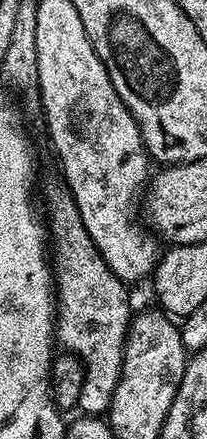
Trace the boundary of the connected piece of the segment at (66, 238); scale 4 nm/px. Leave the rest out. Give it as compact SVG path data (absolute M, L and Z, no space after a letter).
M59 187L54 189L46 197L46 209L50 212L50 221L48 217L48 233L54 236L54 249L52 245L52 272L54 275L54 284L56 286L56 316L54 319L54 336L57 344L62 344L61 347L65 352L74 354L82 360L84 367L84 387L80 387L80 399L78 400L77 408L86 415L102 415L107 412L112 403L112 395L116 391L116 383L120 383L120 375L122 374L122 356L126 350L126 330L129 328L132 320L132 308L130 309L130 297L126 294L127 286L120 280L118 276L108 267L108 263L104 263L104 259L100 255L100 251L92 243L92 235L88 235L88 231L84 231L84 219L80 219L80 211L76 207L76 203L72 199L69 189Z

